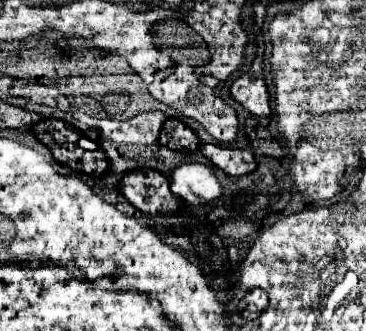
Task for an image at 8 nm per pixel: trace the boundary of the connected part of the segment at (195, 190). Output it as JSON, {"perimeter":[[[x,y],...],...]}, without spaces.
{"perimeter":[[[180,164],[170,172],[170,188],[190,204],[210,204],[222,198],[222,186],[212,168],[204,164]]]}

